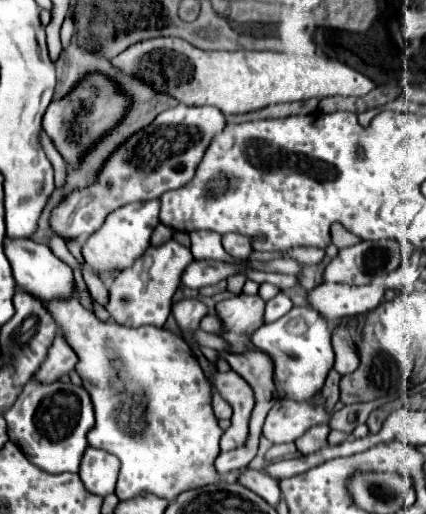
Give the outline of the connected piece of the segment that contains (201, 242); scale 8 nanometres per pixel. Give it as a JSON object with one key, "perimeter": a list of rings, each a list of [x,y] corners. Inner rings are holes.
{"perimeter":[[[194,231],[190,233],[190,241],[192,241],[192,255],[196,261],[200,259],[218,259],[218,261],[224,261],[224,263],[240,263],[240,259],[234,259],[230,257],[222,243],[220,243],[220,235],[218,233],[212,233],[212,231]]]}

